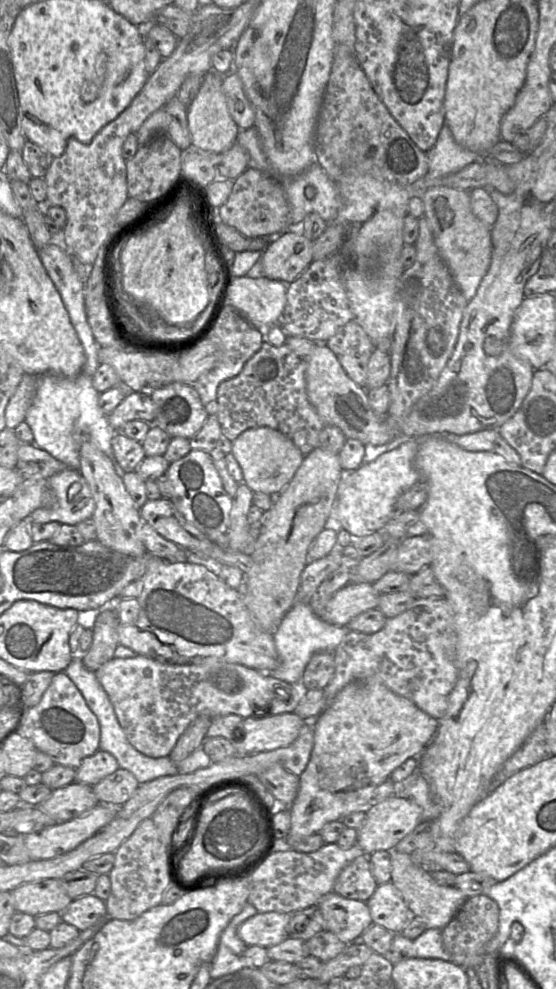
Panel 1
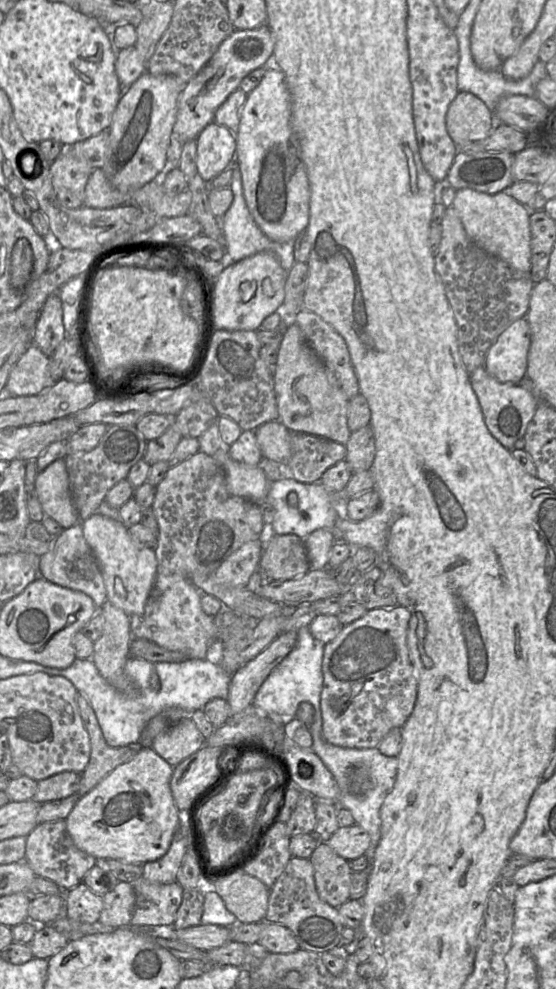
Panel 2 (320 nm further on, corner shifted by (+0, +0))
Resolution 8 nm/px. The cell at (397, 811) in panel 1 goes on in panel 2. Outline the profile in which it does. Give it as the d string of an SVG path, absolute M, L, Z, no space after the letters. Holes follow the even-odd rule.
M358 824L341 826L326 843L347 861L364 855L370 845L370 836Z

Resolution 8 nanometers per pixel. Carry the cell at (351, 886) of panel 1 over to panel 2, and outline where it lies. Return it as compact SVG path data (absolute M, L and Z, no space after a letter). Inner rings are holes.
M320 841L310 861L319 897L338 908L350 899L351 874L349 863L339 856L326 841Z

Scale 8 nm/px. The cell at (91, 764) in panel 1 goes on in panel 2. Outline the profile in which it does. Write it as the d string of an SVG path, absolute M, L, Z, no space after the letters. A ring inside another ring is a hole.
M63 771L38 781L33 799L38 803L59 800L78 793L81 773Z

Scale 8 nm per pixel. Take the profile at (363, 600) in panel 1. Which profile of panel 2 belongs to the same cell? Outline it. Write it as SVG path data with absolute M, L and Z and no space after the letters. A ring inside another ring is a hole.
M297 631L281 632L260 654L231 675L228 703L232 716L250 710L263 682L296 642Z

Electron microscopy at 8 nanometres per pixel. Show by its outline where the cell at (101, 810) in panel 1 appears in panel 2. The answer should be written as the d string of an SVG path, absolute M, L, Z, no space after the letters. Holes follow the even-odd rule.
M144 747L130 761L116 767L80 798L65 819L76 847L96 859L115 859L131 864L144 864L163 857L181 820L170 789L173 771L174 767L152 747Z

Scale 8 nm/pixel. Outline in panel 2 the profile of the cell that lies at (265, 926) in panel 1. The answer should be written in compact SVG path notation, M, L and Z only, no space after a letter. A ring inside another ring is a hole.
M198 925L175 930L174 937L198 949L209 951L230 941L229 927L217 925Z

